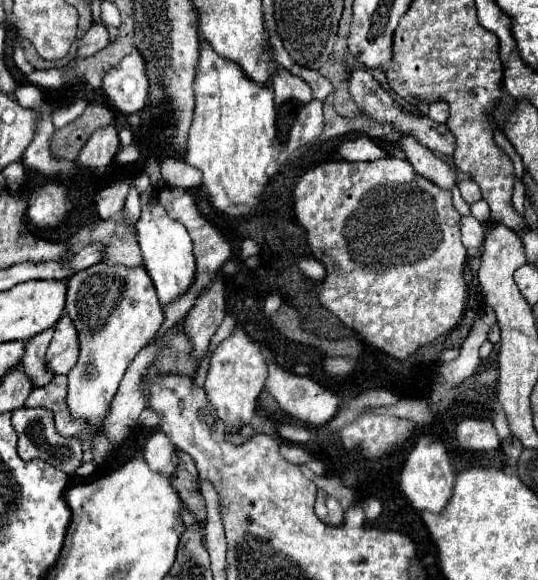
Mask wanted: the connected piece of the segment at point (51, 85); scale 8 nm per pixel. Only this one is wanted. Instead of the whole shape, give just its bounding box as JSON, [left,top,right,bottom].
[27,69,63,89]

